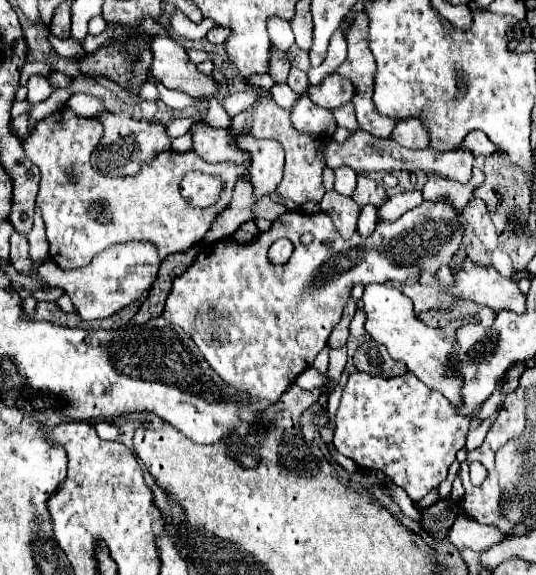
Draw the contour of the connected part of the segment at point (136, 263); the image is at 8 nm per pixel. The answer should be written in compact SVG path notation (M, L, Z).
M126 242L100 252L88 266L78 270L62 270L56 264L48 262L38 270L38 278L46 280L46 284L50 286L60 286L64 292L68 292L82 320L96 320L116 314L126 304L132 304L144 292L148 292L158 276L158 268L160 258L156 252L156 244Z

